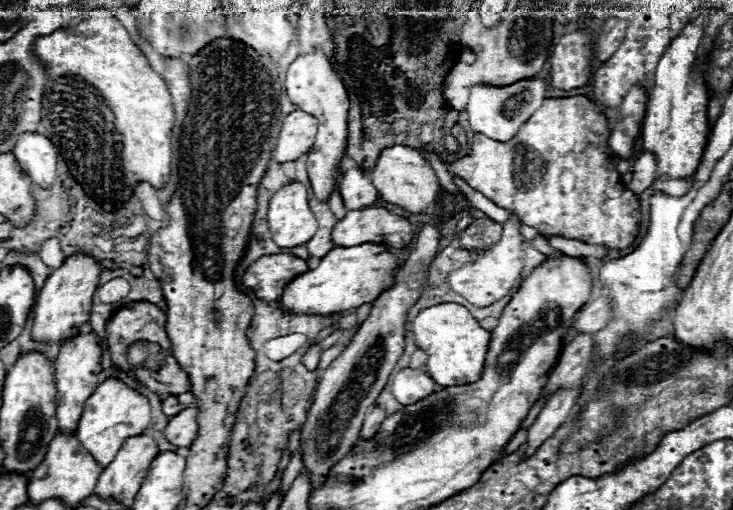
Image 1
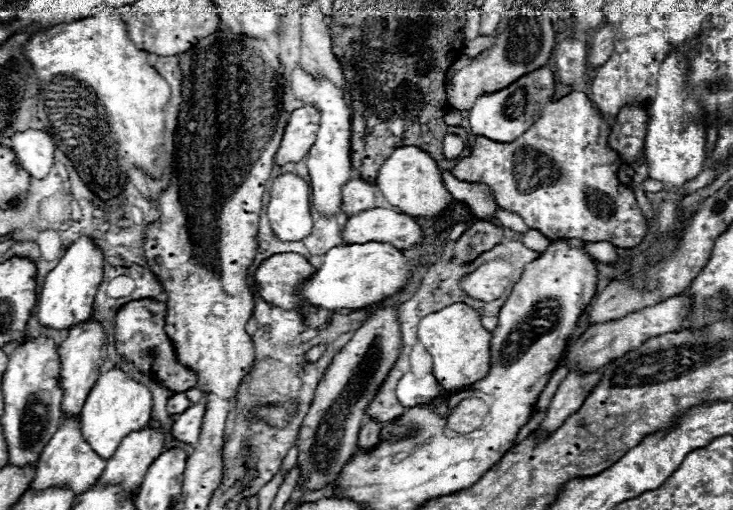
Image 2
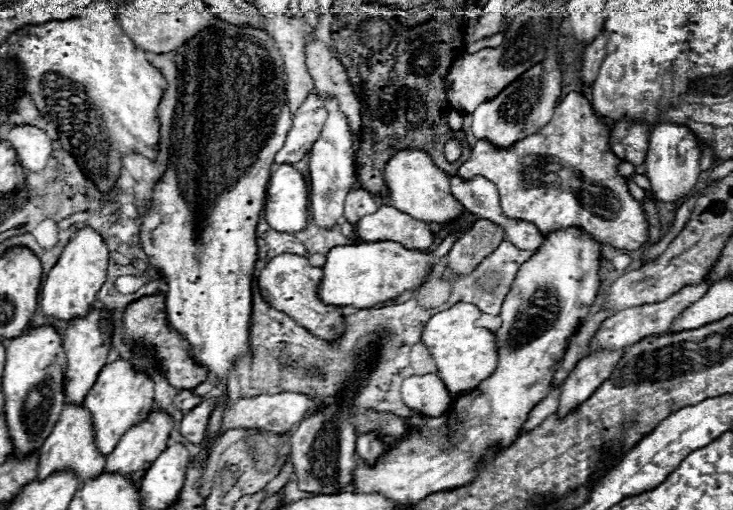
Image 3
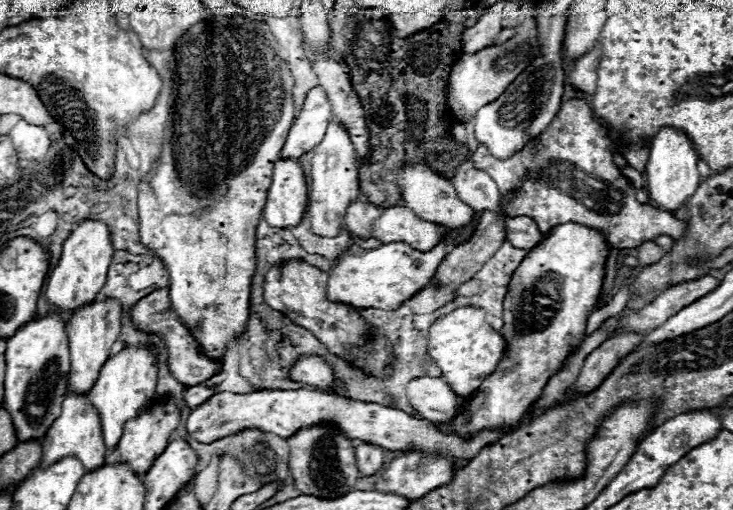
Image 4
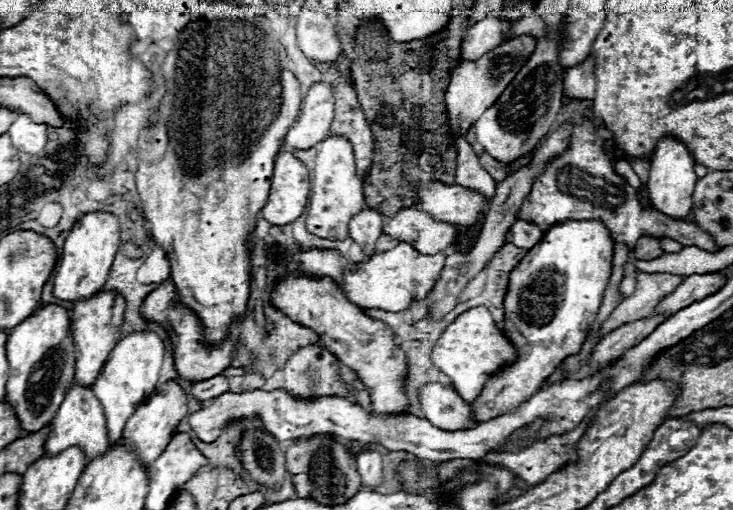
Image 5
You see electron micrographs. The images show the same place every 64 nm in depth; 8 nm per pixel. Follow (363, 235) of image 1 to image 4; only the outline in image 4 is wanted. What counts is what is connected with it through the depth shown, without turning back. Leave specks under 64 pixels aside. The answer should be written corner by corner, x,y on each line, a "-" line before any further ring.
386,208
372,226
374,238
380,242
406,242
418,252
430,252
444,236
444,226
422,220
410,208

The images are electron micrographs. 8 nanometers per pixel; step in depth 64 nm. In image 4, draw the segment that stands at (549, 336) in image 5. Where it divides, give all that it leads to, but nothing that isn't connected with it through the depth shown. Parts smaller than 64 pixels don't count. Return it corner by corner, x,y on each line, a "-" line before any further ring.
574,222
554,226
544,236
544,240
528,252
526,260
522,260
522,264
514,270
514,276
510,278
510,284
508,284
508,294
504,298
504,314
502,314
504,326
500,330
502,338
508,344
504,358
500,360
496,372
482,382
478,392
464,406
464,412
450,426
434,424
438,430
458,432
462,436
468,436
488,426
490,428
500,426
504,428
504,432
512,432
514,428
520,426
528,406
542,396
542,390
550,380
550,376
554,376
560,370
566,356
584,340
586,320
596,310
602,294
608,254
610,254
610,244
600,230
584,224
574,224

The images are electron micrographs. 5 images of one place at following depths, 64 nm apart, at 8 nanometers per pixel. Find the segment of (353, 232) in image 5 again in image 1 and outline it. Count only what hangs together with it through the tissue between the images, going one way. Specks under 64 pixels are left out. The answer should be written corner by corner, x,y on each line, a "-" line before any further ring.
348,168
338,188
346,210
362,210
366,206
372,206
378,196
370,176
358,168

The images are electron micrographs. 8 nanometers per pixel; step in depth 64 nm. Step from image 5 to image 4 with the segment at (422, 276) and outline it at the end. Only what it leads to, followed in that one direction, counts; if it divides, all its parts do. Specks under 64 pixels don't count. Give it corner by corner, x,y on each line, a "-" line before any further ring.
404,242
382,244
376,250
354,256
350,250
340,256
338,264
328,276
328,298
350,304
354,308
382,308
396,310
414,294
418,294
436,274
440,262
446,258
446,244
436,246
430,252
418,252

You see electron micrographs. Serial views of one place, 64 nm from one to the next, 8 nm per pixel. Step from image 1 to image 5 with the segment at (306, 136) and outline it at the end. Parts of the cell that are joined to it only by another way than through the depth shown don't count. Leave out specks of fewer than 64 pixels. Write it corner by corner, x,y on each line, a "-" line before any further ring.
316,82
308,88
306,98
300,104
296,124
288,132
290,150
308,150
328,136
334,120
334,86
328,82

